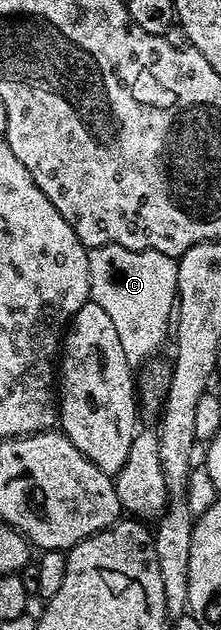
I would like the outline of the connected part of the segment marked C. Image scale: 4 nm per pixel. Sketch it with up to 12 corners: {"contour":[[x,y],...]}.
{"contour":[[88,249],[90,301],[150,363],[177,309],[174,258]]}

